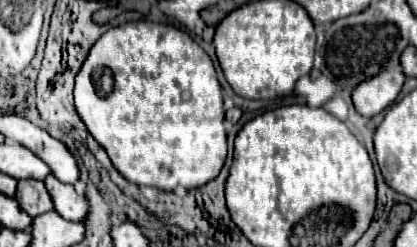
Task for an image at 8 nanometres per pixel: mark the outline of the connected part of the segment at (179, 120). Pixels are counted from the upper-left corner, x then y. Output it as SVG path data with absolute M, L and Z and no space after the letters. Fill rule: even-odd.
M138 20L138 22L126 22L120 24L116 28L110 28L106 34L102 34L102 38L92 46L88 58L84 60L78 76L76 76L76 86L74 86L74 106L78 116L82 118L82 122L86 124L88 132L94 136L94 140L106 150L108 158L112 160L114 168L130 182L138 184L138 186L154 186L166 192L172 192L176 186L184 186L184 188L196 188L198 182L200 186L214 180L220 172L220 168L224 166L226 154L228 154L228 146L226 146L226 130L224 130L224 108L222 108L222 88L216 80L216 70L212 60L208 58L208 54L182 30L168 26L168 24L154 24L148 20ZM106 70L112 72L112 88L104 88L104 74Z

